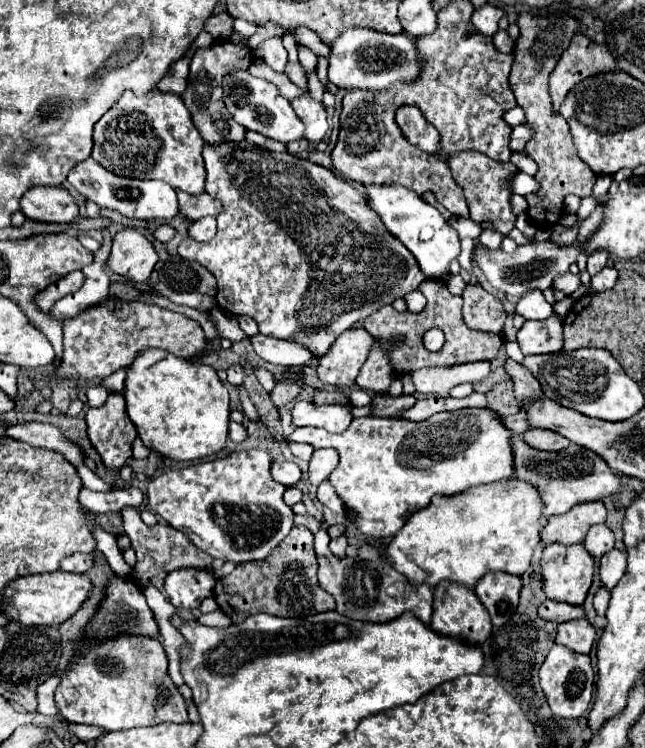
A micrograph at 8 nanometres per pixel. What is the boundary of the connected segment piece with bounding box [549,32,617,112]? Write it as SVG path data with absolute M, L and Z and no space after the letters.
M577 32L571 38L569 48L563 52L561 60L557 62L549 78L549 94L553 100L553 110L555 112L559 110L563 98L579 80L591 74L611 72L615 68L617 68L615 60L605 46L597 46L593 44L593 40Z

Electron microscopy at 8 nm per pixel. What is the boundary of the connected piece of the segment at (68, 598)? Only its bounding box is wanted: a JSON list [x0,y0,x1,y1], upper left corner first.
[1,572,91,626]

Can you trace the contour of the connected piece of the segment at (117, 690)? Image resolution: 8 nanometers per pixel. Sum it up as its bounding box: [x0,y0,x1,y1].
[55,636,189,732]

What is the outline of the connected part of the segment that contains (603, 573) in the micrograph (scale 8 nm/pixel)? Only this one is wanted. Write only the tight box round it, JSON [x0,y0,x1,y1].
[599,550,625,590]

